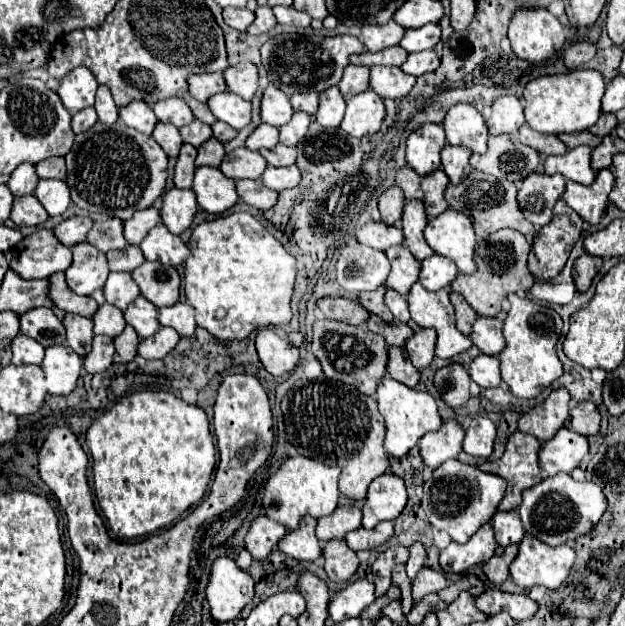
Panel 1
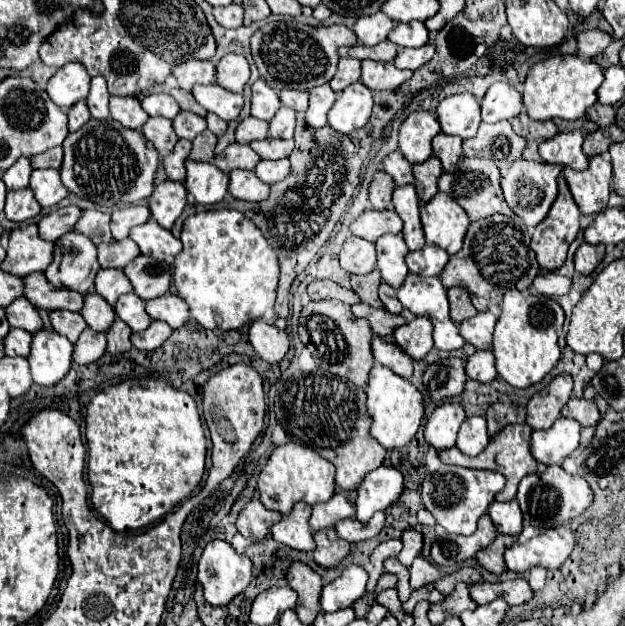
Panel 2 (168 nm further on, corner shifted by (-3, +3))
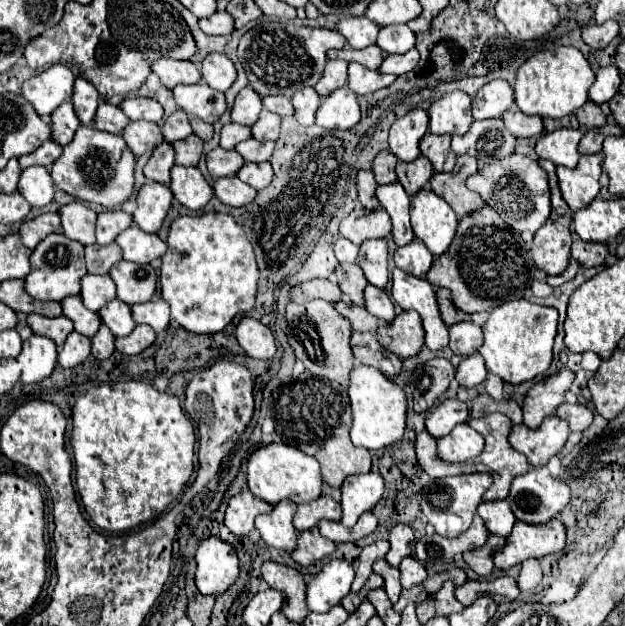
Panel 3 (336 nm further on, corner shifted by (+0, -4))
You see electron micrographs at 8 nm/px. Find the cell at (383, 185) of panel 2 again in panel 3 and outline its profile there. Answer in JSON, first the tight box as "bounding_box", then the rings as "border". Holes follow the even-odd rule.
{"bounding_box":[357,170,379,210],"border":[[[359,170],[357,174],[357,190],[359,190],[359,202],[367,208],[367,210],[375,210],[379,208],[379,202],[375,198],[375,178],[371,174],[371,170]]]}

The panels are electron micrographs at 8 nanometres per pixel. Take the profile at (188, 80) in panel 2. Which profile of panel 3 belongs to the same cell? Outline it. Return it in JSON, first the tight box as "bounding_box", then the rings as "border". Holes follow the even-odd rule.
{"bounding_box":[151,58,199,88],"border":[[[159,58],[151,64],[151,70],[159,76],[161,84],[173,88],[177,84],[195,84],[199,82],[199,68],[191,60],[171,60]]]}

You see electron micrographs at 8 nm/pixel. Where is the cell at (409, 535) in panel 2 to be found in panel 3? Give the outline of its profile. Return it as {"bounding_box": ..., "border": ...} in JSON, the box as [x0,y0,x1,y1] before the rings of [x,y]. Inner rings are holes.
{"bounding_box":[385,524,415,566],"border":[[[407,524],[393,526],[391,532],[389,532],[389,544],[391,544],[391,548],[385,554],[385,560],[391,566],[399,566],[399,562],[413,552],[413,542],[415,542],[413,530]]]}

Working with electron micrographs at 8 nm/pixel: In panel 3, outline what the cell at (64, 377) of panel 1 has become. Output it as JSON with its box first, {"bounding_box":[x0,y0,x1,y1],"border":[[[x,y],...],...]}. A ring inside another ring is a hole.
{"bounding_box":[17,334,57,384],"border":[[[33,334],[23,342],[21,354],[17,356],[23,384],[35,384],[47,378],[57,366],[57,346],[49,338]]]}

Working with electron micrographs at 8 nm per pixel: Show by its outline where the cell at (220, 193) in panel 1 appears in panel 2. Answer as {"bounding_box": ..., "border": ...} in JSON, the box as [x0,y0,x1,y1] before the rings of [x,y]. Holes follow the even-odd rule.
{"bounding_box":[186,161,228,205],"border":[[[188,161],[186,163],[186,189],[200,205],[216,205],[228,193],[228,175],[214,167],[214,163]]]}

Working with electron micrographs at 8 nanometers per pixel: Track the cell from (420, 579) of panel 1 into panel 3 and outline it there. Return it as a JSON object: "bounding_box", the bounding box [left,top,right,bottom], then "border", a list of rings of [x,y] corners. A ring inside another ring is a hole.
{"bounding_box":[399,556,427,588],"border":[[[411,556],[403,558],[403,562],[399,564],[399,572],[401,572],[401,586],[403,588],[419,586],[427,578],[423,564],[417,558],[411,558]]]}

